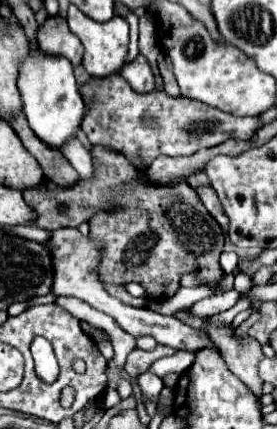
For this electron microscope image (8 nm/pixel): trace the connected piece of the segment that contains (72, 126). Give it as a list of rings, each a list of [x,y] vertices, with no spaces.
[[[40,51],[38,55],[28,53],[20,69],[18,91],[24,103],[22,111],[30,123],[30,129],[36,133],[38,139],[50,145],[50,149],[62,149],[68,139],[78,135],[84,117],[84,101],[78,93],[70,61]]]

